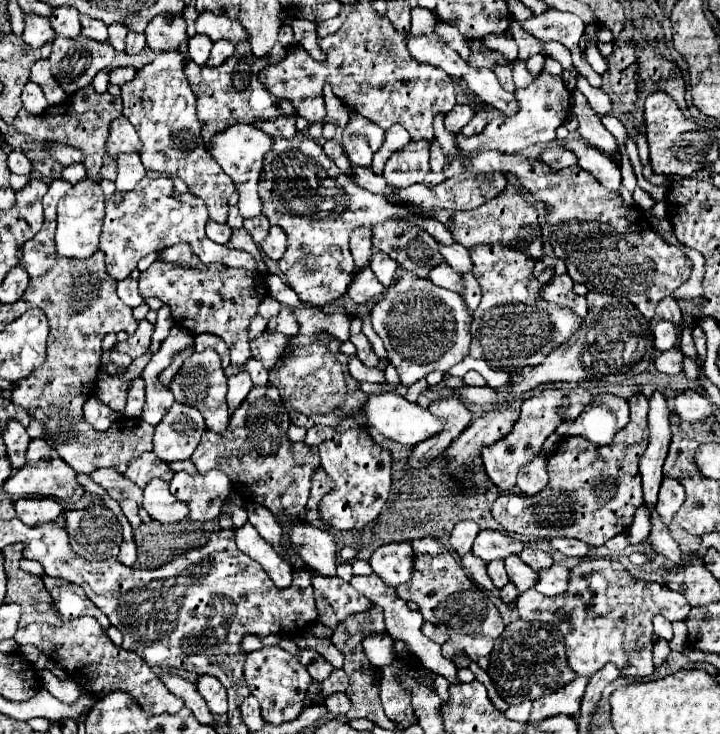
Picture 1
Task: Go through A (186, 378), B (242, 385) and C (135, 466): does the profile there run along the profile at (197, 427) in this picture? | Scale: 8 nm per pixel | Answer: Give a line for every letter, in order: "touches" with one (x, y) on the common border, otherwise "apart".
A: touches (195, 408)
B: apart
C: touches (159, 458)

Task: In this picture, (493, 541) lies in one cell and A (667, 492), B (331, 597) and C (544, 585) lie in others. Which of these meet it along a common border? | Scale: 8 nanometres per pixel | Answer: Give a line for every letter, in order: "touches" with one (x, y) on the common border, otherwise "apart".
A: apart
B: apart
C: apart

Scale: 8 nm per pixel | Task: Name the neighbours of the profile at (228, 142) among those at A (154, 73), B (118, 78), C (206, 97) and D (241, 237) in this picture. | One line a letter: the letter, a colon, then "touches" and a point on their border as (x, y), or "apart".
A: touches (220, 165)
B: apart
C: touches (226, 128)
D: apart

